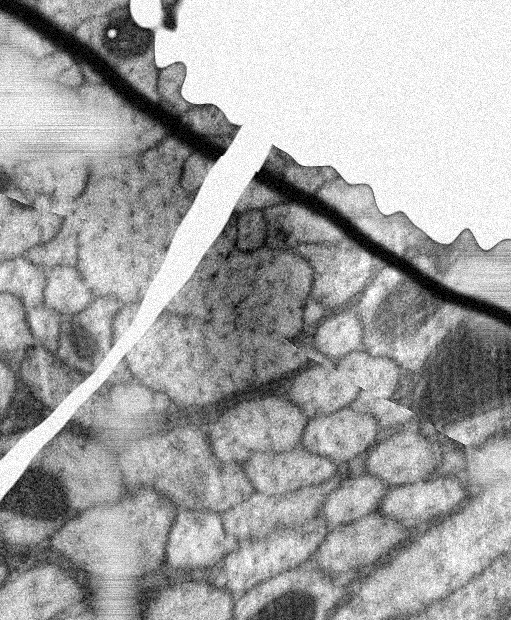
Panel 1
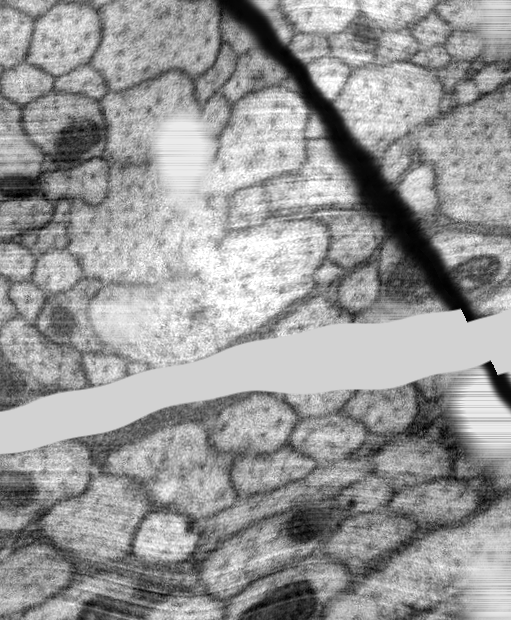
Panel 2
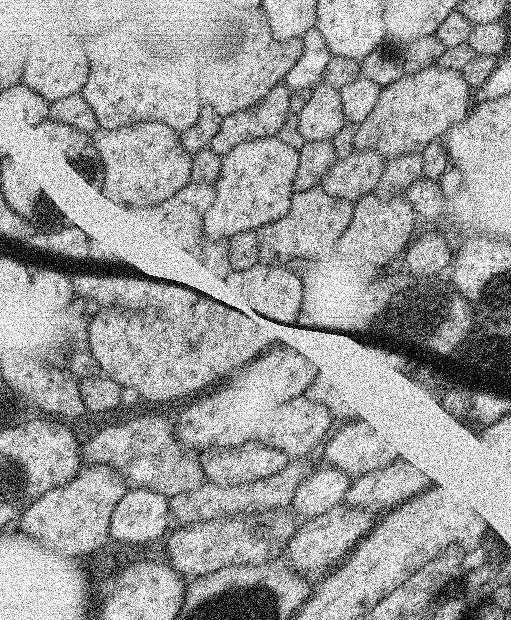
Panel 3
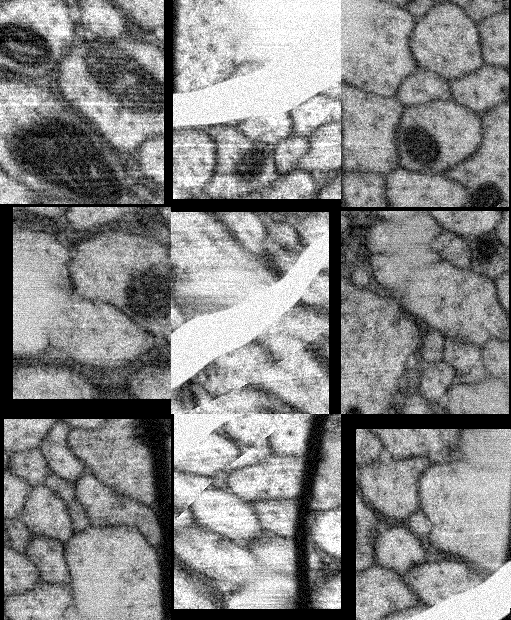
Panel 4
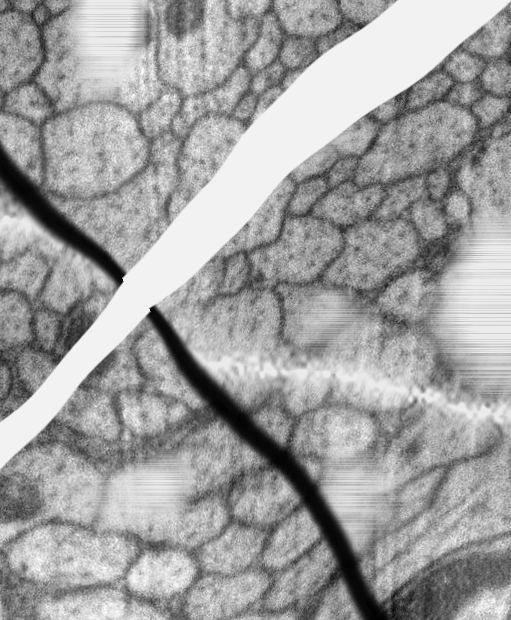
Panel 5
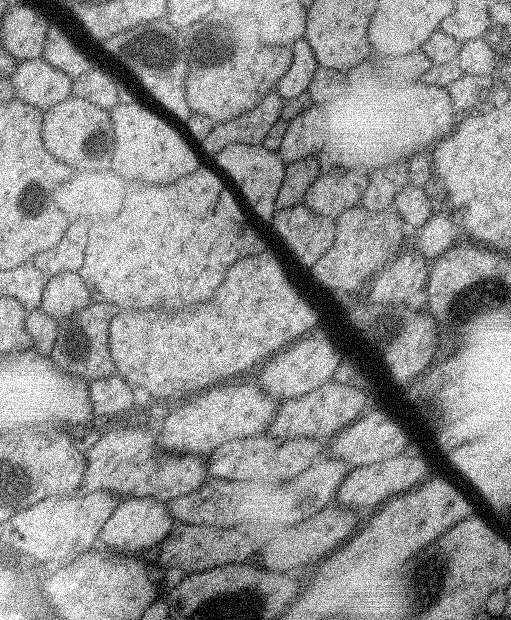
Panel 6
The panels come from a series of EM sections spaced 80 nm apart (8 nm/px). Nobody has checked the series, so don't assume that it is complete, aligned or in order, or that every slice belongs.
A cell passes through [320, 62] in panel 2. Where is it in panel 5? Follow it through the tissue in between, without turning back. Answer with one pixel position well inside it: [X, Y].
[353, 137]

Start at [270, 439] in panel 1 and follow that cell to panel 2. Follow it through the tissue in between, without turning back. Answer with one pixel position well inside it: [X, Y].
[262, 424]

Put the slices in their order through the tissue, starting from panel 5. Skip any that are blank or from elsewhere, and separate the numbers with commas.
5, 6, 4, 1, 3, 2

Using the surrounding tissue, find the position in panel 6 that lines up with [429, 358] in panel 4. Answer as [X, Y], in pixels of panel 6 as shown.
[422, 181]

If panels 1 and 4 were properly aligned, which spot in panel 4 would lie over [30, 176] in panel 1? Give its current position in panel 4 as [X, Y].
[449, 195]

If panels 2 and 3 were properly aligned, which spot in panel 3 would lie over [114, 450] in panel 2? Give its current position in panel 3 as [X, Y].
[96, 432]

